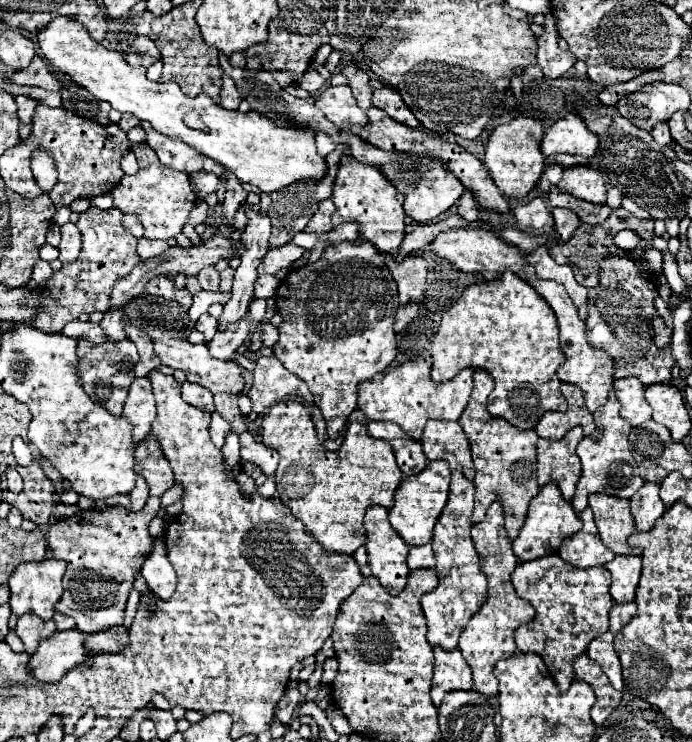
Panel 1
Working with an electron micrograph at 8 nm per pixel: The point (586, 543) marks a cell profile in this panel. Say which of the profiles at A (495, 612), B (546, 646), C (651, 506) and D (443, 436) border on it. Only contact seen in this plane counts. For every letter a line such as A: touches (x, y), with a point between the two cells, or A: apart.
A: apart
B: touches (575, 565)
C: apart
D: apart

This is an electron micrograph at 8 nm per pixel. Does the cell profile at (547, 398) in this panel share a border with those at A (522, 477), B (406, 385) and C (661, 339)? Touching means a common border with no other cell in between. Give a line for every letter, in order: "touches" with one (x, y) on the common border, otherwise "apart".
A: touches (505, 419)
B: touches (450, 378)
C: apart

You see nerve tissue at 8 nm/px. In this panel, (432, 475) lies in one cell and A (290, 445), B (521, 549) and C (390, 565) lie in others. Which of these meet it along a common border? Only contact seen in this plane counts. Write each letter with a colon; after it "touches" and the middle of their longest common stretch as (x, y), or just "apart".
A: touches (395, 491)
B: apart
C: touches (395, 529)

